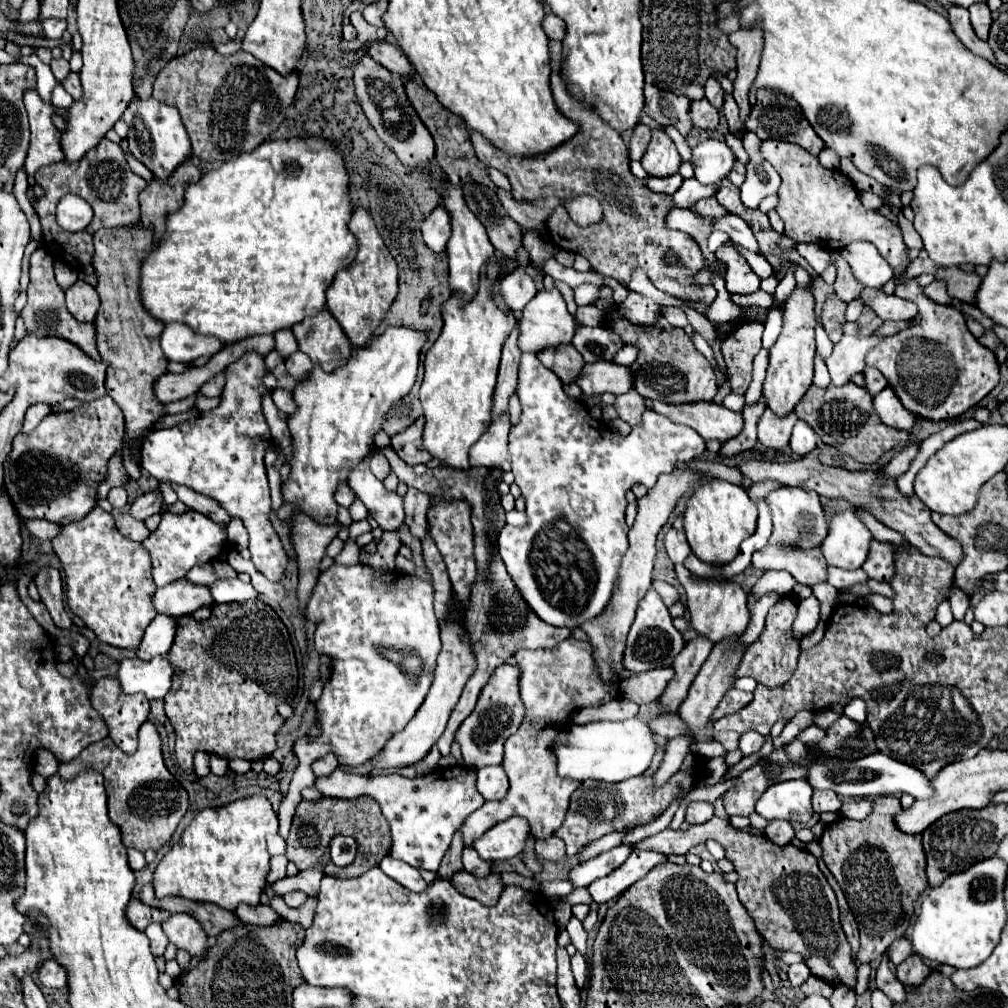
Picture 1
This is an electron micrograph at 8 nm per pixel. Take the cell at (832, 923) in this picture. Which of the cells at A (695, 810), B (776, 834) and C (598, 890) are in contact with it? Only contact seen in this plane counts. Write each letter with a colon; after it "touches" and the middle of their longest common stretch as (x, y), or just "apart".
A: touches (702, 823)
B: touches (774, 843)
C: touches (651, 850)

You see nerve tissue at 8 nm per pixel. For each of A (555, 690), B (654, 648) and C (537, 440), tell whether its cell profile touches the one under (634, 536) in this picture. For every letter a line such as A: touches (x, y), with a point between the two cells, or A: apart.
A: touches (597, 667)
B: touches (630, 628)
C: touches (615, 579)

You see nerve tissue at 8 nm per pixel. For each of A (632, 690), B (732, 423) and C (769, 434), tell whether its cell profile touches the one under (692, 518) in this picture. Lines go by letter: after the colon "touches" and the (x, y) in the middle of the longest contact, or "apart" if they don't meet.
A: apart
B: apart
C: apart

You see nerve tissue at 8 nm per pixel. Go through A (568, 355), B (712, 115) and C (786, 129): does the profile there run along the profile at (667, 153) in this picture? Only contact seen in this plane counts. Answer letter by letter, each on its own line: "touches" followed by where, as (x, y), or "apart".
A: apart
B: apart
C: apart

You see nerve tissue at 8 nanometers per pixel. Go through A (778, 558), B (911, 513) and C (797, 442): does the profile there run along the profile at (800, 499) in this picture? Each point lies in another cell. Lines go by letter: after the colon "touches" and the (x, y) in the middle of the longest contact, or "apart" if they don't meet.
A: touches (793, 546)
B: touches (803, 489)
C: apart

